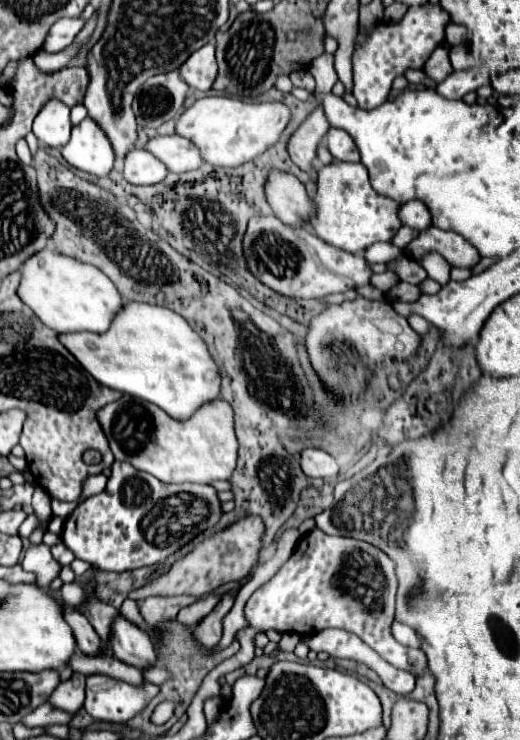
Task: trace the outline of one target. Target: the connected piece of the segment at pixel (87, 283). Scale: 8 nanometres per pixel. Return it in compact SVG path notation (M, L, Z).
M42 249L20 265L20 287L18 297L28 305L36 317L58 333L70 331L94 331L102 333L110 327L112 317L124 305L118 289L88 263L72 259L62 253Z

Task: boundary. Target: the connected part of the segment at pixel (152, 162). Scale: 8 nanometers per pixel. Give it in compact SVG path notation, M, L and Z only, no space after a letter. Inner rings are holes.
M132 149L124 157L122 177L132 185L154 185L166 177L166 167L154 159L146 149Z

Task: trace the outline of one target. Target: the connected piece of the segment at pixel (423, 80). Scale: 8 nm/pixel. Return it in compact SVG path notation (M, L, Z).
M410 69L410 71L406 71L406 79L410 81L410 83L420 83L420 85L424 85L424 87L430 87L430 89L434 89L436 87L436 83L432 81L432 79L428 79L428 75L424 73L424 71L414 71L414 69Z

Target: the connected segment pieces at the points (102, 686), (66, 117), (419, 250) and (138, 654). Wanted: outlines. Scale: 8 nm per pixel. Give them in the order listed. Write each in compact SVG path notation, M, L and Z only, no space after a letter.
M90 675L86 679L84 709L100 721L122 723L138 715L160 691L158 685L146 683L142 687L116 681L106 675Z
M48 99L34 119L32 133L48 147L64 147L70 139L70 107L58 99Z
M436 227L420 231L418 237L404 247L404 253L410 259L420 259L430 251L442 255L450 263L450 267L472 269L480 261L478 251L464 237Z
M118 615L118 619L112 625L110 633L110 645L114 649L114 657L120 659L126 665L138 667L140 671L158 665L154 645L146 631L138 629L130 621Z

